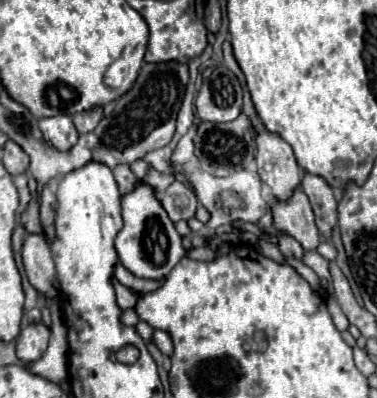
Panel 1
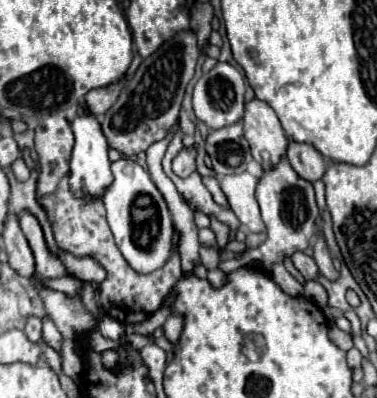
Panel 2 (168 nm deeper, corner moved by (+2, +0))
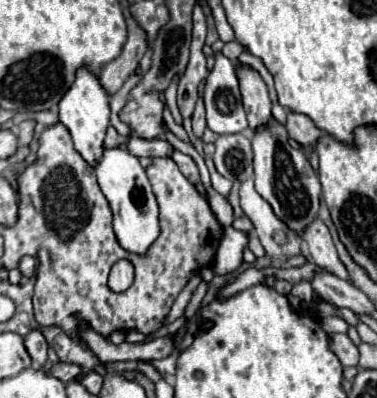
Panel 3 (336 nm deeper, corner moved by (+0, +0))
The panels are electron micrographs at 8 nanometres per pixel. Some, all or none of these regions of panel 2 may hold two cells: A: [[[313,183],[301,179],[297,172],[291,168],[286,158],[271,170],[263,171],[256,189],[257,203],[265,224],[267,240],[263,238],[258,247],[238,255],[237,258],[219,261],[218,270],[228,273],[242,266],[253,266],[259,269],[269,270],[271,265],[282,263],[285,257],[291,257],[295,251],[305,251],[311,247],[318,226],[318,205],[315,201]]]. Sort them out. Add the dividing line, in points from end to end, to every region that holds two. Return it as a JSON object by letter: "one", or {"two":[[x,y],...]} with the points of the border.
{"A":"one"}

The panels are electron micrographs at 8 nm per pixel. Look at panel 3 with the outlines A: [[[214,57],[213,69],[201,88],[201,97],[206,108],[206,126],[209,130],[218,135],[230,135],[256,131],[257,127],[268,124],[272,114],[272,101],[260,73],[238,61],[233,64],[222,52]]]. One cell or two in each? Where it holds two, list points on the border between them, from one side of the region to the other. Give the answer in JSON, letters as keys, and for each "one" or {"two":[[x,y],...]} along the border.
{"A":{"two":[[234,64],[233,71],[238,79],[241,103],[249,131]]}}

